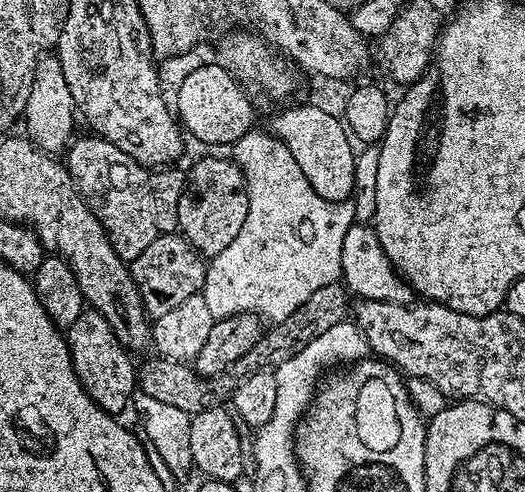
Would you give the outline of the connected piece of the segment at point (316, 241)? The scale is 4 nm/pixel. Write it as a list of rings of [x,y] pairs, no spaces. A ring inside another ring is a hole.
[[[252,129],[247,132],[232,145],[231,155],[245,174],[249,212],[235,241],[231,241],[223,253],[208,260],[203,288],[207,309],[211,309],[214,320],[252,313],[270,324],[282,323],[311,297],[311,293],[342,278],[343,237],[347,237],[347,229],[355,223],[352,202],[336,203],[319,197],[296,164],[287,144],[268,130]]]

